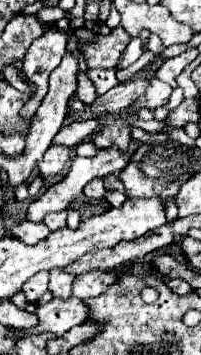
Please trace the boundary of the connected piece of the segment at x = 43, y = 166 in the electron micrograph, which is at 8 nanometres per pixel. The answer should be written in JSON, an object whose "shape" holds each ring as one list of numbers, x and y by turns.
{"shape":[[52,144,52,146,46,150,42,162,38,164,40,174,44,174,44,176,56,176,58,172,62,172,62,170,66,168,66,164,70,162,70,156,72,156,72,150,70,150,70,148]]}

